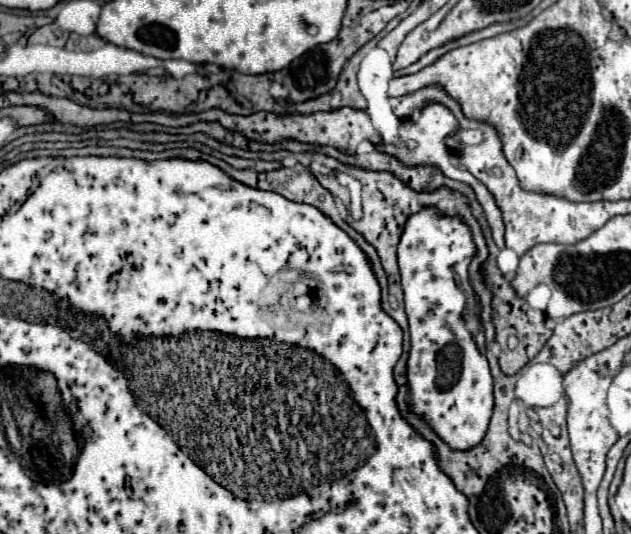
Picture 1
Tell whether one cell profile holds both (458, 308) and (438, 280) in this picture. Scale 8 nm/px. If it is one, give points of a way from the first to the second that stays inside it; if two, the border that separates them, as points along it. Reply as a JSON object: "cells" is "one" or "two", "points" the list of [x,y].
{"cells":"one","points":[[444,294]]}

